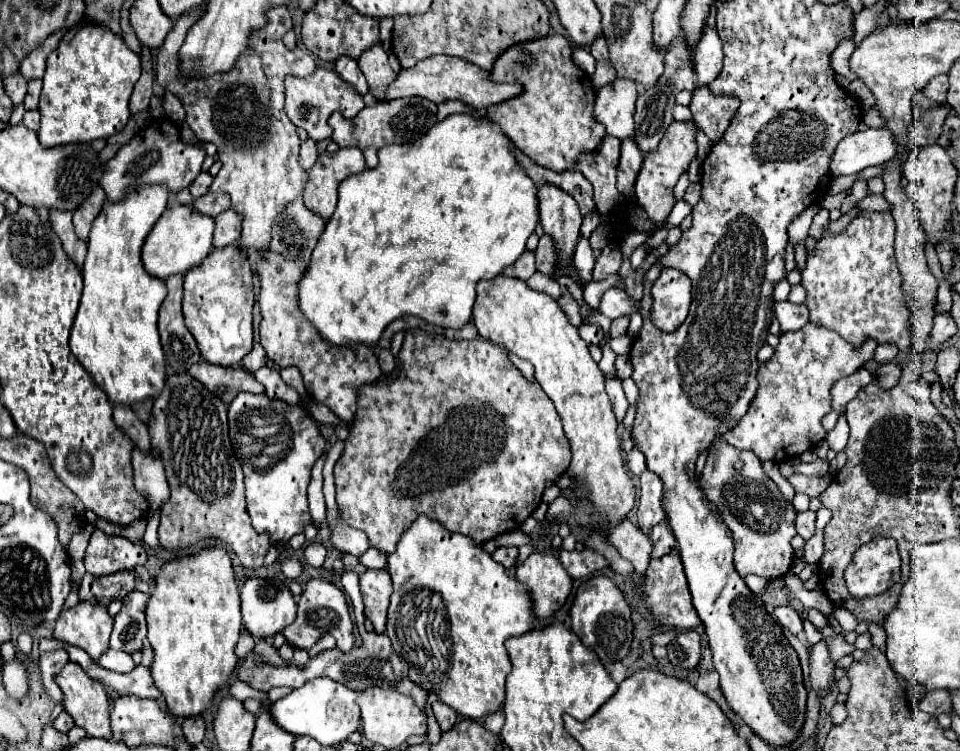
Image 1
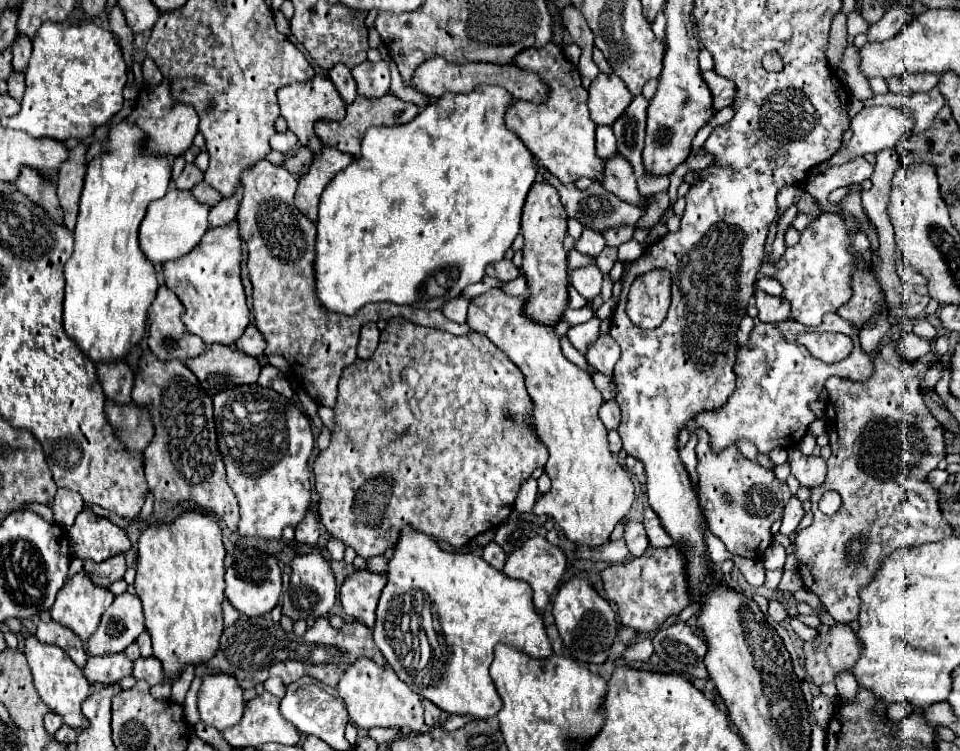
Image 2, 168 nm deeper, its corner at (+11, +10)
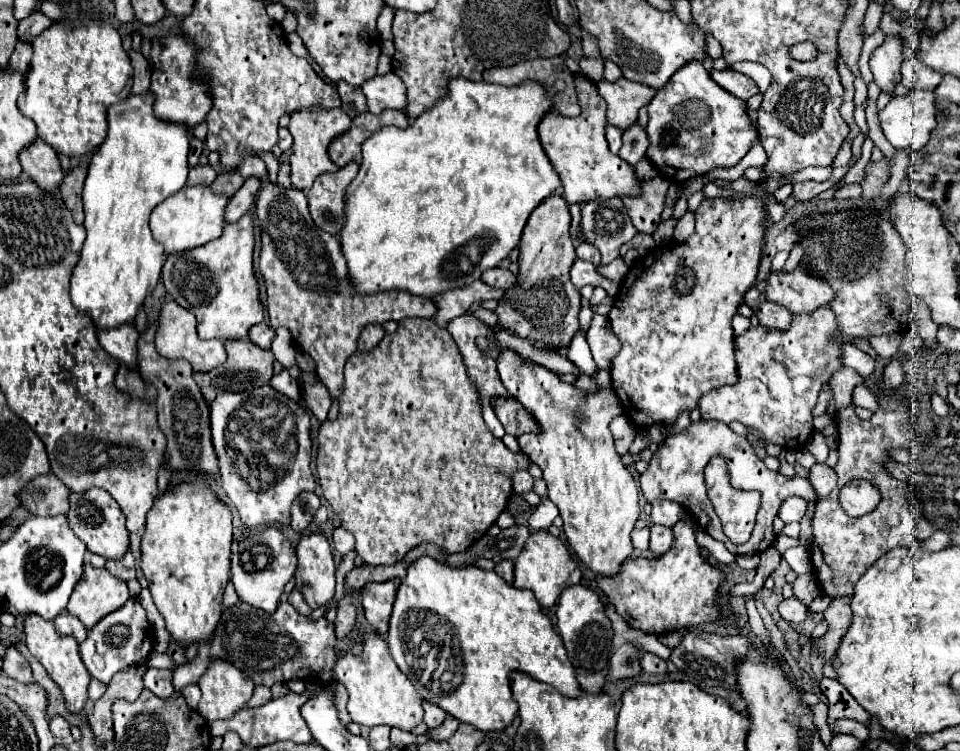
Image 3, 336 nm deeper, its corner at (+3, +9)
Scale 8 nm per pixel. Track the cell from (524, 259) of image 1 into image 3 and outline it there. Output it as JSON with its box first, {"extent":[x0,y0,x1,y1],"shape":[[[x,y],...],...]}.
{"extent":[481,268,517,290],"shape":[[[491,268],[491,270],[485,270],[485,274],[481,276],[481,280],[489,286],[495,286],[495,288],[501,288],[501,290],[509,290],[511,286],[517,284],[517,276],[511,272],[511,270],[505,270],[505,268]]]}

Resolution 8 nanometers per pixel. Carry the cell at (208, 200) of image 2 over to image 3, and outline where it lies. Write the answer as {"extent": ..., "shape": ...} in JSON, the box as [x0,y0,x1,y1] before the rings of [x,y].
{"extent":[211,172,245,198],"shape":[[[221,172],[221,174],[215,178],[215,182],[211,184],[211,190],[213,190],[215,194],[227,194],[227,198],[231,198],[231,196],[241,188],[243,182],[245,182],[245,180],[243,180],[241,174],[237,174],[237,172]]]}

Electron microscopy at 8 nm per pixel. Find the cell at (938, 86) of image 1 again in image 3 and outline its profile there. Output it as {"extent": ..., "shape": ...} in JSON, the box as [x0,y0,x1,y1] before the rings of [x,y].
{"extent":[901,58,943,90],"shape":[[[917,58],[905,60],[901,66],[901,74],[903,74],[903,84],[909,90],[933,90],[941,84],[943,74],[929,70],[927,66],[923,66]]]}

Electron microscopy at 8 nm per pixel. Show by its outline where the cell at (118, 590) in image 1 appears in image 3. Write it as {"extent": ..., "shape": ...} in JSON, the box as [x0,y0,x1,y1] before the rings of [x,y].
{"extent":[105,552,135,582],"shape":[[[131,552],[125,554],[125,558],[121,560],[107,560],[105,568],[109,570],[109,574],[115,574],[115,578],[129,582],[135,578],[135,558]]]}

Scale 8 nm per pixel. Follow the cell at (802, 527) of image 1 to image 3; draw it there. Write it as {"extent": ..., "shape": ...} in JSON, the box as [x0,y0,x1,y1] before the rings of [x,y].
{"extent":[779,498,807,524],"shape":[[[787,498],[779,510],[779,518],[785,522],[785,524],[791,524],[791,522],[801,522],[801,518],[805,516],[807,512],[807,502],[803,498]]]}

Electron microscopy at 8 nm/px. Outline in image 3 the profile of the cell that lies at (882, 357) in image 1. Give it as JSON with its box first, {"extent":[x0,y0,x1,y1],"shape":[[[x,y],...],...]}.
{"extent":[841,344,875,378],"shape":[[[853,344],[843,346],[841,358],[843,358],[843,366],[849,366],[849,368],[857,370],[863,378],[869,378],[873,374],[873,370],[875,370],[875,360],[869,354],[855,348]]]}

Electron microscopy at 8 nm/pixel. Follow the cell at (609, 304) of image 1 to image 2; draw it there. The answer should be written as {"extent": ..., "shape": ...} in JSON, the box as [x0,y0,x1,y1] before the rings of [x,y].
{"extent":[569,265,601,301],"shape":[[[585,265],[579,269],[573,269],[569,275],[571,285],[577,289],[577,293],[581,293],[587,301],[591,301],[595,295],[601,293],[601,271],[597,265]]]}

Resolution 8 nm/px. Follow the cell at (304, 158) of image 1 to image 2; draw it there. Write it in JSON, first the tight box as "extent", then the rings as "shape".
{"extent":[269,131,297,153],"shape":[[[291,131],[275,133],[269,143],[271,143],[271,149],[275,149],[275,151],[279,151],[279,153],[289,153],[289,151],[297,145],[297,137],[293,137]]]}

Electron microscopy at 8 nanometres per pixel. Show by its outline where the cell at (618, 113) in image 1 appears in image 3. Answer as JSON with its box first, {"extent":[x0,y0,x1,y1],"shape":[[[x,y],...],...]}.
{"extent":[597,78,655,130],"shape":[[[621,78],[617,82],[599,80],[597,90],[607,102],[607,122],[621,130],[635,124],[639,108],[655,96],[655,90],[649,86],[631,82],[627,78]]]}

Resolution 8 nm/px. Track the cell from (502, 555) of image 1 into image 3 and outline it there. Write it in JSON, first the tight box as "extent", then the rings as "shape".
{"extent":[495,560,513,584],"shape":[[[501,560],[501,562],[497,562],[495,572],[497,572],[507,584],[513,584],[513,562],[511,562],[511,560]]]}

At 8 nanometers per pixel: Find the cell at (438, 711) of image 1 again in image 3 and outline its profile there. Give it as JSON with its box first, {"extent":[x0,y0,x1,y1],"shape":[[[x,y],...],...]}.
{"extent":[423,702,445,728],"shape":[[[423,702],[423,710],[425,710],[425,724],[427,724],[427,728],[437,728],[437,726],[441,726],[441,722],[445,720],[445,712],[439,708],[439,706],[435,706],[435,704],[431,704],[431,702]]]}

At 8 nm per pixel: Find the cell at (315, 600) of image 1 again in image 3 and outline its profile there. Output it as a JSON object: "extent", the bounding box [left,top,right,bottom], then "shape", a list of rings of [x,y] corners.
{"extent":[297,532,335,610],"shape":[[[321,532],[303,536],[297,544],[297,590],[311,610],[327,606],[335,596],[335,560]]]}

